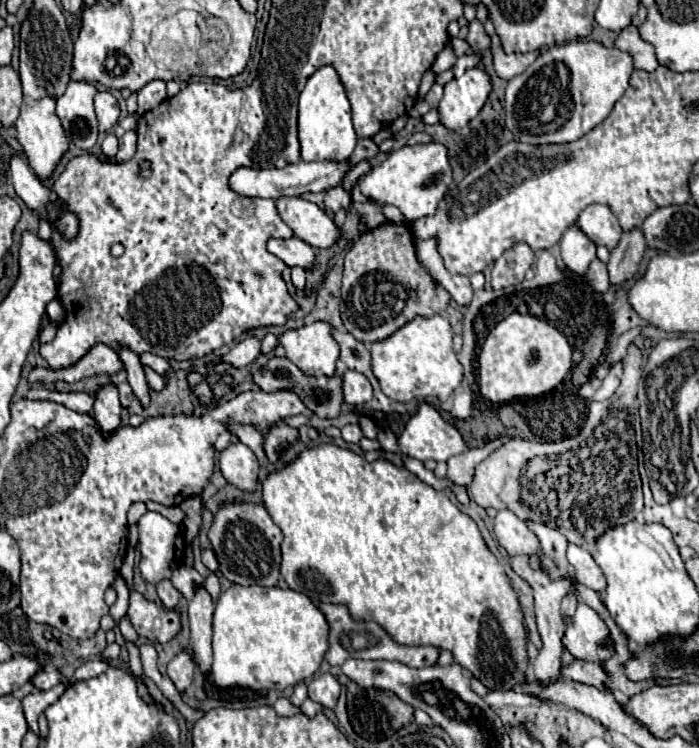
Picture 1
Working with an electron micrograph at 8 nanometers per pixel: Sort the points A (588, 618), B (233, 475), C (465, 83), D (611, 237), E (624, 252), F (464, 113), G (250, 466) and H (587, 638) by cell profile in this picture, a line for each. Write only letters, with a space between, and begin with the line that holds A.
A H
B G
C F
D
E

